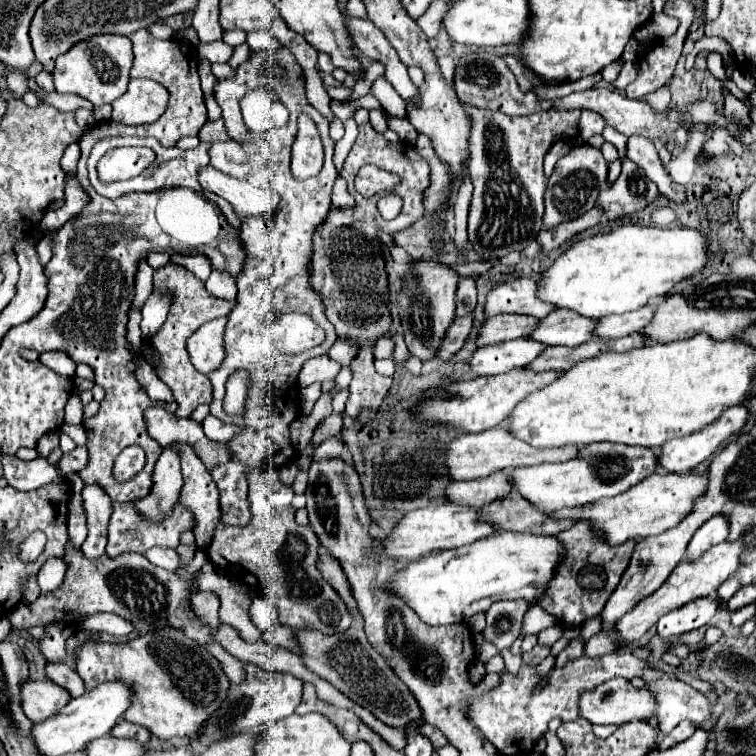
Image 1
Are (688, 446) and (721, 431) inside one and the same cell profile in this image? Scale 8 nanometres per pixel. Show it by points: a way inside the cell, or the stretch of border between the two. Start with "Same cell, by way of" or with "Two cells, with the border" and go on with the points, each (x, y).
Same cell, by way of (704, 437)

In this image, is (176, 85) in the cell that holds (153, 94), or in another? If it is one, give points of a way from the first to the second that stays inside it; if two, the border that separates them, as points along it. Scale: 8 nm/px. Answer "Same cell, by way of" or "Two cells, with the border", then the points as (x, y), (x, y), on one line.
Two cells, with the border (129, 126), (143, 126), (156, 122), (166, 111), (169, 102), (169, 92), (165, 89), (165, 86), (150, 79), (131, 79)

